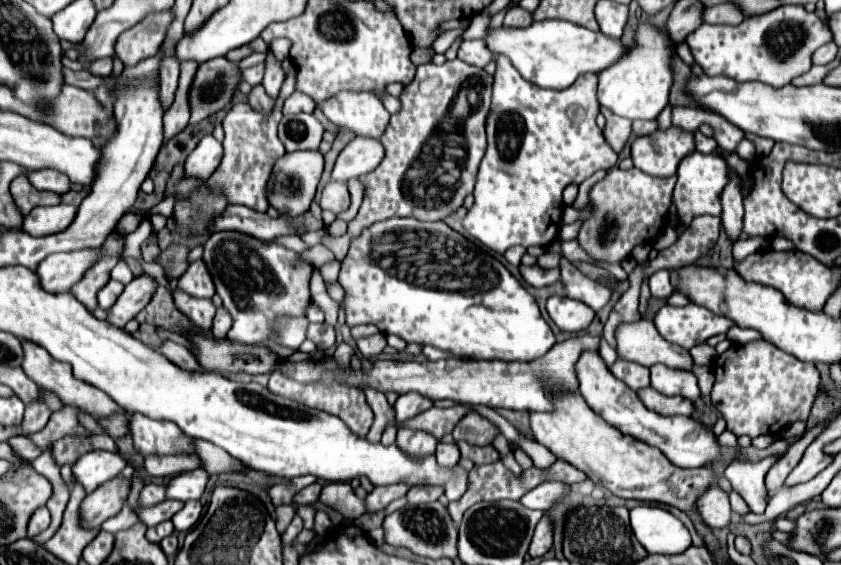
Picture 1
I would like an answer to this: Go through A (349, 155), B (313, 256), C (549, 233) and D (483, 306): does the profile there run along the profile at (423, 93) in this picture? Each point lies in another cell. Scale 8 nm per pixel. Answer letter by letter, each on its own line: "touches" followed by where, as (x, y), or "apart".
A: touches (379, 163)
B: touches (328, 249)
C: touches (485, 135)
D: touches (387, 219)

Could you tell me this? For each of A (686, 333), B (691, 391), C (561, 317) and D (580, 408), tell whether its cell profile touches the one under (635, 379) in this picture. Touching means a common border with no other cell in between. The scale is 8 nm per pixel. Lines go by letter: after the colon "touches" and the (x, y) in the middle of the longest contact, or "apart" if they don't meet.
A: apart
B: touches (649, 376)
C: apart
D: apart

